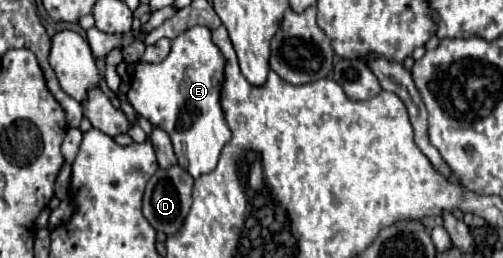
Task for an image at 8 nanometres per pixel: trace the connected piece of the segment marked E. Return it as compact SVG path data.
M191 27L183 31L177 39L173 39L171 53L165 61L149 65L149 63L137 63L135 71L131 75L131 87L127 91L127 99L133 105L137 113L147 117L153 127L161 127L173 141L175 155L179 159L179 165L185 167L185 171L197 179L217 167L217 159L225 143L231 139L231 131L225 123L225 111L221 111L221 87L225 81L225 63L227 59L221 55L219 47L211 39L211 31L207 27Z

